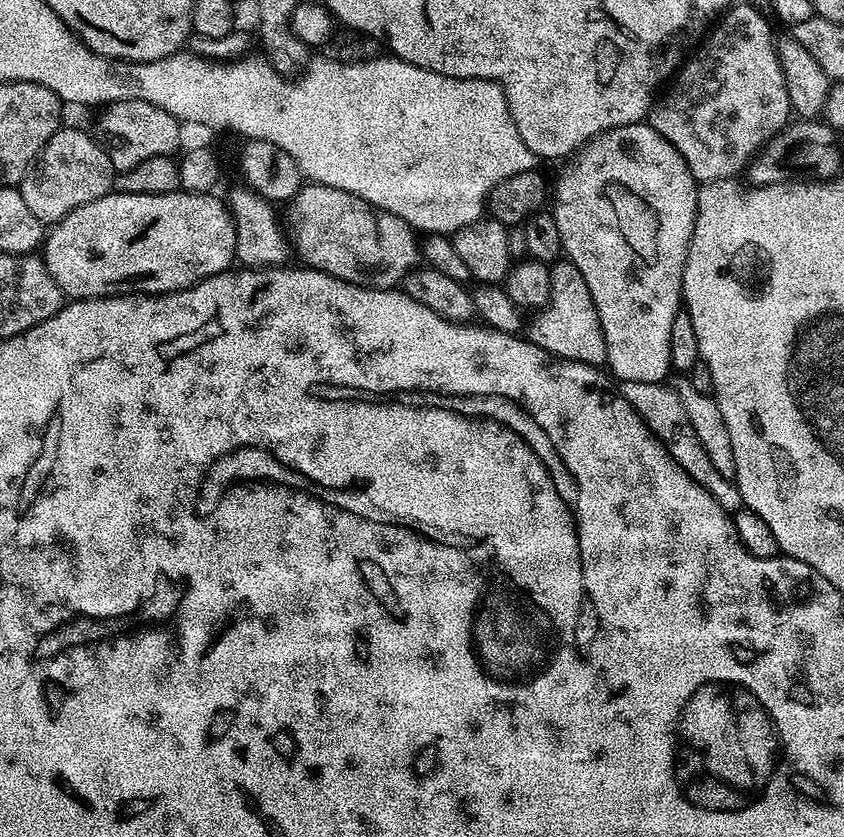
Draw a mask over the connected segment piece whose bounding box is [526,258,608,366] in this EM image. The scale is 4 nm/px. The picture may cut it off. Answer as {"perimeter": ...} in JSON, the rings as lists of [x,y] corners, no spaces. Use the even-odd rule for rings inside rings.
{"perimeter":[[[567,258],[557,260],[551,265],[550,271],[552,273],[550,302],[547,307],[533,315],[536,316],[533,320],[531,317],[526,328],[527,339],[552,356],[593,366],[603,365],[608,358],[606,338],[602,334],[602,322],[598,318],[594,298],[590,298],[586,278],[582,278],[578,266],[574,266]]]}

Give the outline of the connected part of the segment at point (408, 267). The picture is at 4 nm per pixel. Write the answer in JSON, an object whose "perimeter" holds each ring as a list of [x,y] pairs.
{"perimeter":[[[308,182],[301,187],[300,193],[292,199],[287,208],[288,216],[292,219],[290,232],[295,247],[297,244],[304,255],[303,263],[342,282],[378,290],[399,289],[421,263],[418,242],[416,246],[418,236],[410,225],[402,223],[396,216],[387,217],[390,231],[396,232],[400,228],[400,244],[404,247],[404,252],[387,252],[384,249],[384,240],[380,237],[381,217],[377,209],[346,190]]]}

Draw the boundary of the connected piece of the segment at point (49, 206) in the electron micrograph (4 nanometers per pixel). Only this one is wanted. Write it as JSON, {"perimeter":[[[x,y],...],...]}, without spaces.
{"perimeter":[[[61,127],[52,135],[50,142],[46,142],[36,163],[18,185],[22,202],[26,202],[45,226],[58,223],[66,218],[66,214],[78,210],[78,206],[86,206],[86,202],[94,202],[113,191],[114,169],[110,158],[89,133],[88,136],[76,128]]]}

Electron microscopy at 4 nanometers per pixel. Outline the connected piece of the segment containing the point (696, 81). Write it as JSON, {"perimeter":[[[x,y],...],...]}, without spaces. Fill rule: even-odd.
{"perimeter":[[[740,4],[737,8],[729,7],[711,28],[703,37],[705,40],[699,41],[700,49],[681,63],[674,79],[663,89],[664,97],[662,92],[646,117],[647,123],[658,130],[682,158],[686,158],[686,166],[690,166],[692,176],[698,182],[739,177],[739,172],[741,175],[747,169],[764,145],[788,127],[792,112],[780,55],[776,52],[777,41],[772,40],[772,28],[767,18],[758,9]]]}

